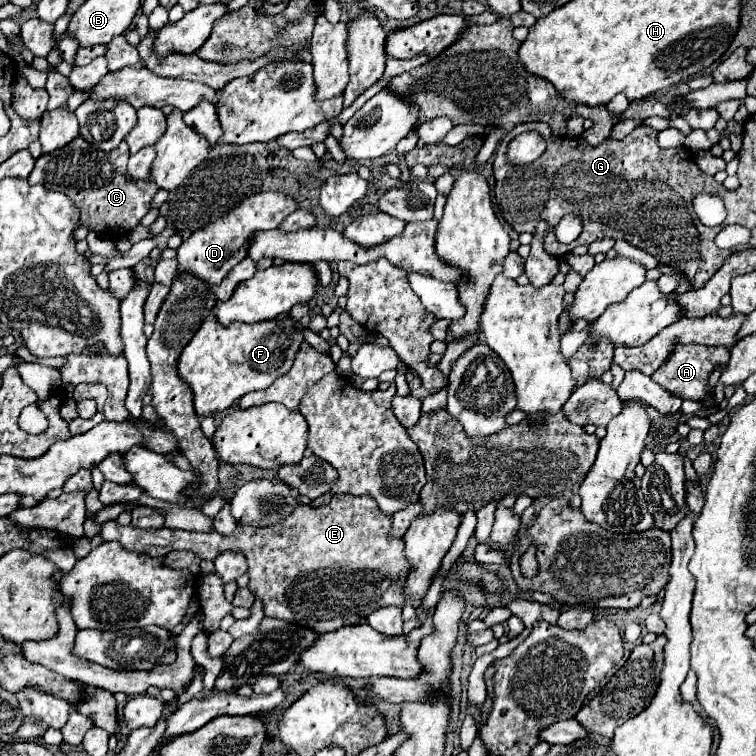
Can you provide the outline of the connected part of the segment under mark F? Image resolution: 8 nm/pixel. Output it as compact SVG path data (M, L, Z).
M290 315L254 325L232 323L228 327L222 327L216 317L208 317L184 347L178 361L178 373L194 391L196 413L206 417L232 407L246 393L266 389L278 377L286 375L304 341L304 333Z

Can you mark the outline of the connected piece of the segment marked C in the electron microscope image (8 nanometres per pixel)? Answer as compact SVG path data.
M76 137L66 147L52 151L48 155L40 155L28 181L30 185L46 183L50 189L66 193L80 209L82 225L90 227L90 231L112 237L126 237L150 211L150 201L156 195L156 185L128 179L128 157L130 153L124 141L116 149L106 153L86 143L82 137Z

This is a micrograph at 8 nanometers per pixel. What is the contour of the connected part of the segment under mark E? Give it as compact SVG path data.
M368 495L348 497L350 501L342 501L334 497L328 505L310 507L300 505L288 517L280 519L272 527L250 527L238 525L232 535L220 535L216 531L210 533L194 533L194 531L180 531L180 529L138 529L138 527L122 527L116 521L106 521L102 525L100 537L104 541L120 541L126 549L144 551L152 557L164 557L170 551L192 549L200 553L202 559L214 561L222 551L240 551L248 559L248 575L250 575L250 591L262 599L264 615L276 617L284 621L300 621L300 625L308 625L318 629L320 633L336 631L346 625L356 625L362 617L366 619L372 609L398 605L402 607L406 601L404 585L406 577L412 569L408 559L404 557L404 541L390 535L390 517L380 513L376 501Z

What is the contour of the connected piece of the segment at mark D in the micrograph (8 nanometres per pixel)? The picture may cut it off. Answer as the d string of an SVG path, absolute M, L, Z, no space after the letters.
M266 191L266 193L256 193L252 197L246 197L236 209L204 225L202 229L194 231L192 237L178 247L178 271L194 273L206 283L218 285L236 263L248 257L250 239L254 237L254 233L278 229L282 221L296 209L298 203L290 195L284 195L280 191Z

